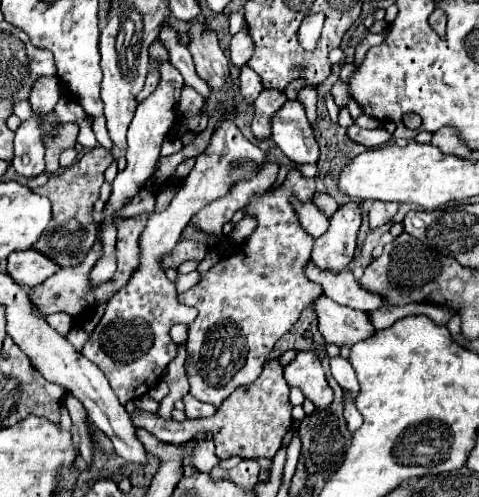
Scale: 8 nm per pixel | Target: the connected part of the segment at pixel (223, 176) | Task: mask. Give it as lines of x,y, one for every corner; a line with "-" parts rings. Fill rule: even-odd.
240,77
232,79
228,89
226,89
226,101
224,101
224,107
226,107
226,115
220,123
218,129
214,129
212,137
210,137
210,143
208,147
204,149
204,153
200,153
196,157
196,165
194,169
190,171
190,175
182,181
178,193
174,195
174,199
170,201
170,205
160,211
160,213
152,213
146,221
146,227
144,231
140,233
138,237
138,245
140,245
140,265
138,269
132,273
132,277
128,279
128,283
108,301
108,307
104,311
104,317
100,319
98,327
94,329
92,333
92,339
88,339
88,343
84,345
82,349
82,355
86,355
90,361
94,361
100,371
108,377
110,381
110,387
114,391
114,395
120,399
120,403
124,405
126,401
130,399
136,399
144,393
148,393
158,381
160,377
164,375
168,363
176,357
176,343
172,343
168,331
172,325
190,325
194,319
196,319
196,309
188,307
188,305
182,305
178,303
178,293
176,293
176,285
164,275
164,267
162,267
162,259
176,247
178,239
180,239
180,233
182,229
188,225
188,221
200,211
200,207
208,205
208,201
216,201
220,197
224,197
224,193
228,193
228,189
232,189
232,185
236,185
236,181
242,181
244,177
252,177
252,173
256,173
256,169
260,169
260,165
264,165
266,161
266,151
262,151
258,145
250,143
242,133
240,129
236,127
234,123
234,117
236,117
236,103
240,101

